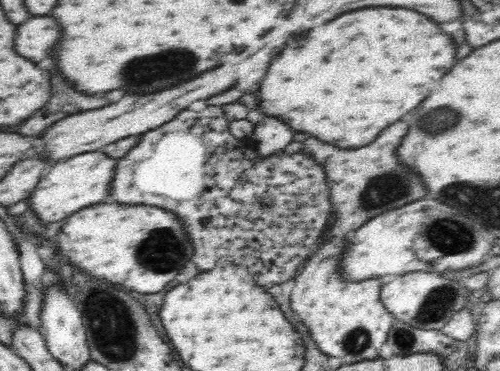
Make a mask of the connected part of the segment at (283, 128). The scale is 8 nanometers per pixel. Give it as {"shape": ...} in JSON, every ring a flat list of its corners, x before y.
{"shape":[[264,113,261,122,255,125,252,136,257,140,258,152,270,155,276,149,284,149,292,141,295,130,288,120]]}

